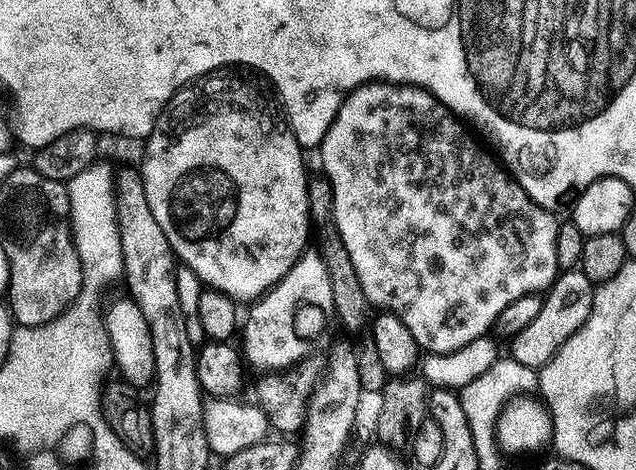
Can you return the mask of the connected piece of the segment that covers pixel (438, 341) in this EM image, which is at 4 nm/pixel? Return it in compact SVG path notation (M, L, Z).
M376 80L362 84L360 88L354 88L345 97L337 110L337 118L333 118L325 138L317 149L317 155L323 159L322 175L332 184L337 230L345 249L349 252L357 278L360 279L366 303L371 306L376 304L376 309L391 312L397 318L401 318L401 322L409 326L409 334L413 334L413 338L424 353L457 351L459 347L473 342L474 339L486 337L492 331L497 314L501 314L501 310L505 310L509 302L517 302L517 298L546 293L561 271L557 266L557 230L560 221L555 220L556 213L533 202L533 198L525 194L525 190L502 163L490 151L487 153L467 131L468 125L448 110L432 92L426 92L413 84L394 84Z

